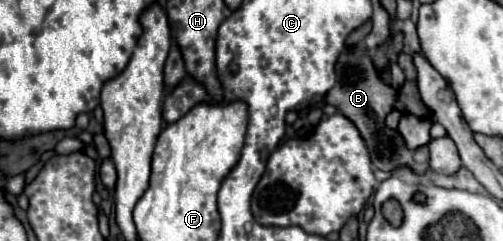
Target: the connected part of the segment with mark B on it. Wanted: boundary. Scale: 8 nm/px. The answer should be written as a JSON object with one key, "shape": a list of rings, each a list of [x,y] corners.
{"shape":[[[360,41],[354,47],[346,47],[342,55],[338,57],[334,71],[336,71],[336,85],[328,91],[328,103],[338,107],[338,111],[356,125],[356,129],[360,131],[370,151],[370,159],[374,167],[380,171],[390,171],[390,173],[398,171],[400,167],[408,167],[412,173],[424,175],[428,169],[428,159],[430,159],[426,145],[412,151],[406,147],[398,129],[386,127],[386,115],[390,113],[394,105],[396,91],[380,79],[378,69],[374,67],[364,43]]]}

